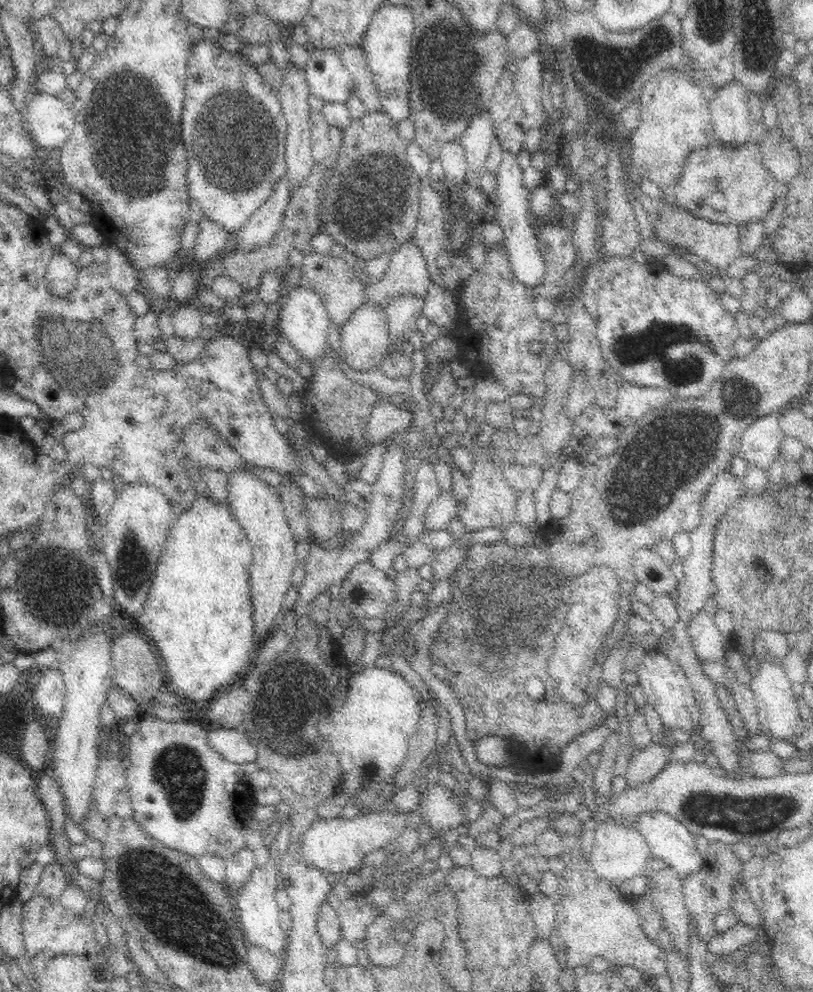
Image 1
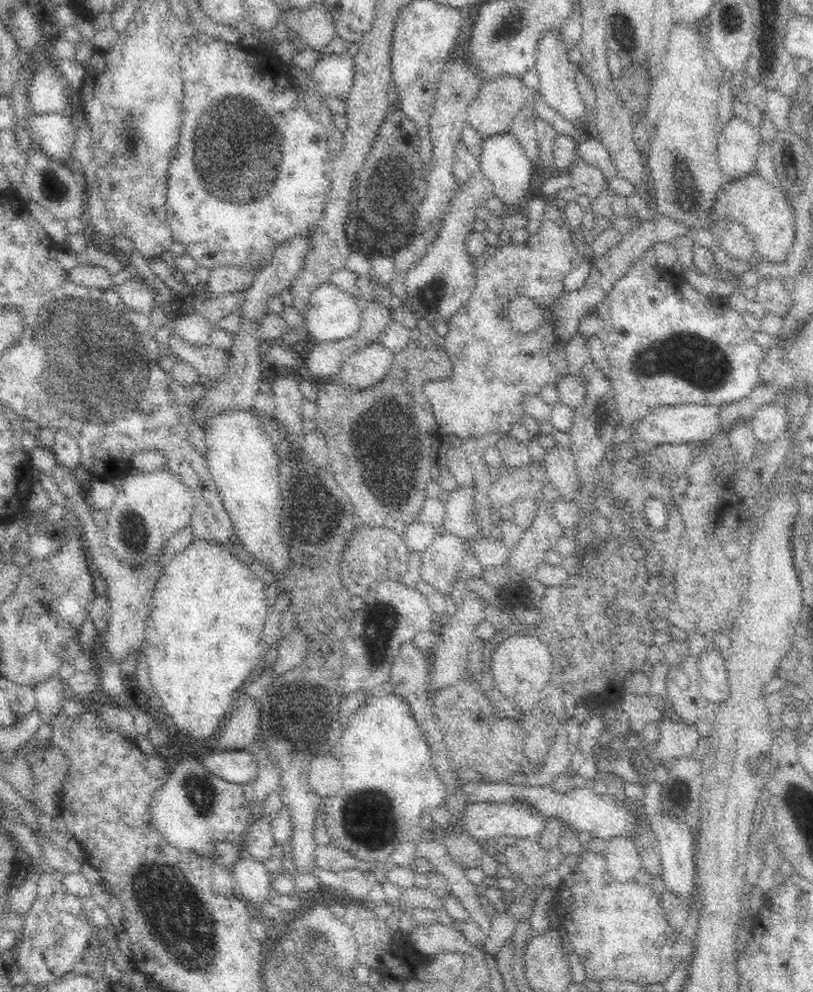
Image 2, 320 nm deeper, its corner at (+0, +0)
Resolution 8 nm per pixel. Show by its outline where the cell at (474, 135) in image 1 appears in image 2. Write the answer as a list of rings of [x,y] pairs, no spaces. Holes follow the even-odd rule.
[[[500,77],[495,81],[484,83],[470,103],[467,124],[478,130],[481,136],[506,133],[516,113],[532,98],[533,94],[534,90],[524,87],[519,78]]]

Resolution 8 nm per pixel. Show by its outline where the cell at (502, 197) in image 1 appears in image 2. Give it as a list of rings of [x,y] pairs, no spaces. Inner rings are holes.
[[[512,132],[481,137],[482,153],[478,156],[479,170],[493,184],[495,197],[506,206],[507,210],[522,206],[529,198],[528,188],[534,175],[532,163],[528,161],[526,153]]]

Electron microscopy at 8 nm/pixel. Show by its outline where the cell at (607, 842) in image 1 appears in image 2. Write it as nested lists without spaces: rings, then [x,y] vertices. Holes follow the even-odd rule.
[[[616,836],[603,846],[602,852],[608,864],[608,872],[614,880],[630,880],[638,870],[642,870],[637,849],[630,837]]]

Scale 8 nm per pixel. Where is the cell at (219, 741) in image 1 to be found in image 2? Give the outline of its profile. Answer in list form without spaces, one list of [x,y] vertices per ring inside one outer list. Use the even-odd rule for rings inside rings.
[[[250,750],[216,752],[202,758],[208,773],[236,785],[251,783],[256,778],[256,761]]]

